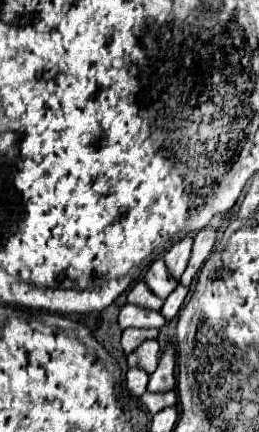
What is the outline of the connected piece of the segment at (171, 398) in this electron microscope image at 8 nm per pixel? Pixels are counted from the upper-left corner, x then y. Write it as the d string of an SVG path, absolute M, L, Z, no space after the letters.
M147 391L147 393L141 395L141 401L143 401L143 405L147 407L149 415L155 415L155 413L159 413L161 409L171 407L171 405L177 403L177 393L175 393L175 391L169 391L169 393L149 393L149 391Z

